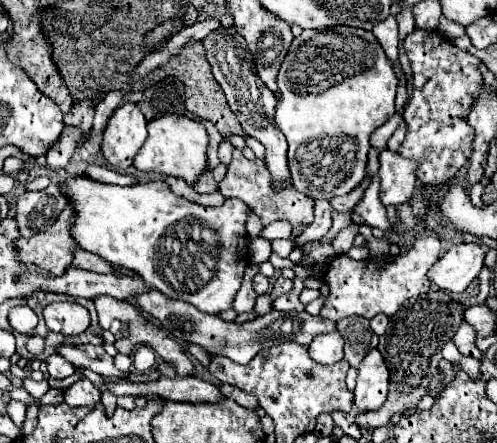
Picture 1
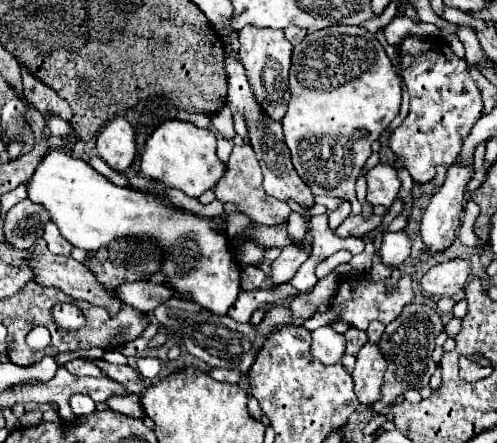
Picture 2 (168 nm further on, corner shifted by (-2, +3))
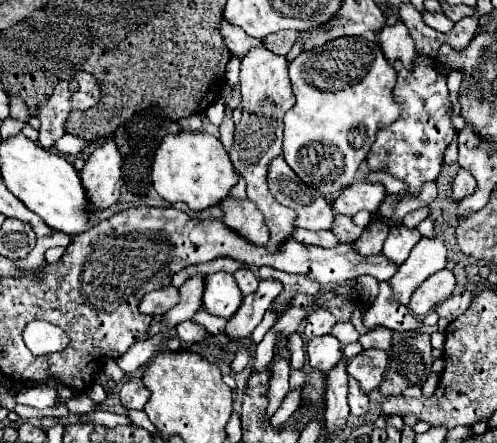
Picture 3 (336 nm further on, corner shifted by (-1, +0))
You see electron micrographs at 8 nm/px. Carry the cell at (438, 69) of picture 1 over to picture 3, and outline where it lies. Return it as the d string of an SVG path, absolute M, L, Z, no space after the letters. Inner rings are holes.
M419 55L411 67L405 67L401 61L395 61L393 67L397 71L395 97L403 103L403 109L395 123L377 133L377 141L367 155L367 165L371 171L383 169L393 177L405 181L411 195L419 195L421 187L427 181L437 179L443 163L443 151L453 139L457 139L457 131L451 123L453 105L449 101L445 75L437 71L433 57Z

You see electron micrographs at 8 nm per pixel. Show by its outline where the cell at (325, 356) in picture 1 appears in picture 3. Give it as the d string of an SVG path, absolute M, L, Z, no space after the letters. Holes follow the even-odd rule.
M321 335L311 339L307 343L307 355L309 355L309 365L323 373L331 371L343 357L341 343L333 335Z

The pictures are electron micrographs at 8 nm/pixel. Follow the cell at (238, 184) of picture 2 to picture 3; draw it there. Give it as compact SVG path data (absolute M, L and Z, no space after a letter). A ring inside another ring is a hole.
M229 195L221 203L221 209L223 209L221 221L227 223L227 227L235 229L247 239L253 239L253 243L269 241L269 229L265 225L265 219L261 217L261 211L251 199L235 199Z

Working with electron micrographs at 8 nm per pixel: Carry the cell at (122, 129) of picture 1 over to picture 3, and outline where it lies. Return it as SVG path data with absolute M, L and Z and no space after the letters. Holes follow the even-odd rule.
M113 139L101 141L87 157L81 169L81 181L89 191L89 201L95 205L95 211L103 211L119 201L119 189L123 185L121 153Z

